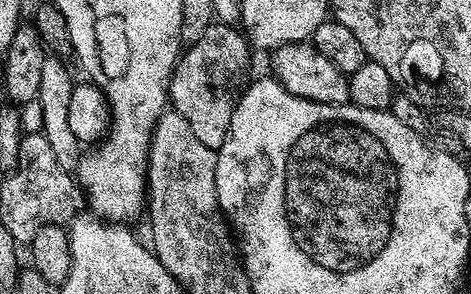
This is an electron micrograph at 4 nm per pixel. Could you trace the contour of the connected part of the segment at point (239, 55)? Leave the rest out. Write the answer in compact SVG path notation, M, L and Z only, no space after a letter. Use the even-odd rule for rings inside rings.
M214 24L207 27L203 36L199 36L199 40L192 42L177 59L177 67L173 70L169 81L169 102L172 109L179 116L183 116L187 124L191 124L191 132L195 132L195 137L202 144L207 144L207 148L218 151L227 140L227 132L231 128L231 116L251 78L249 54L251 55L249 41L245 39L244 33L236 25Z

